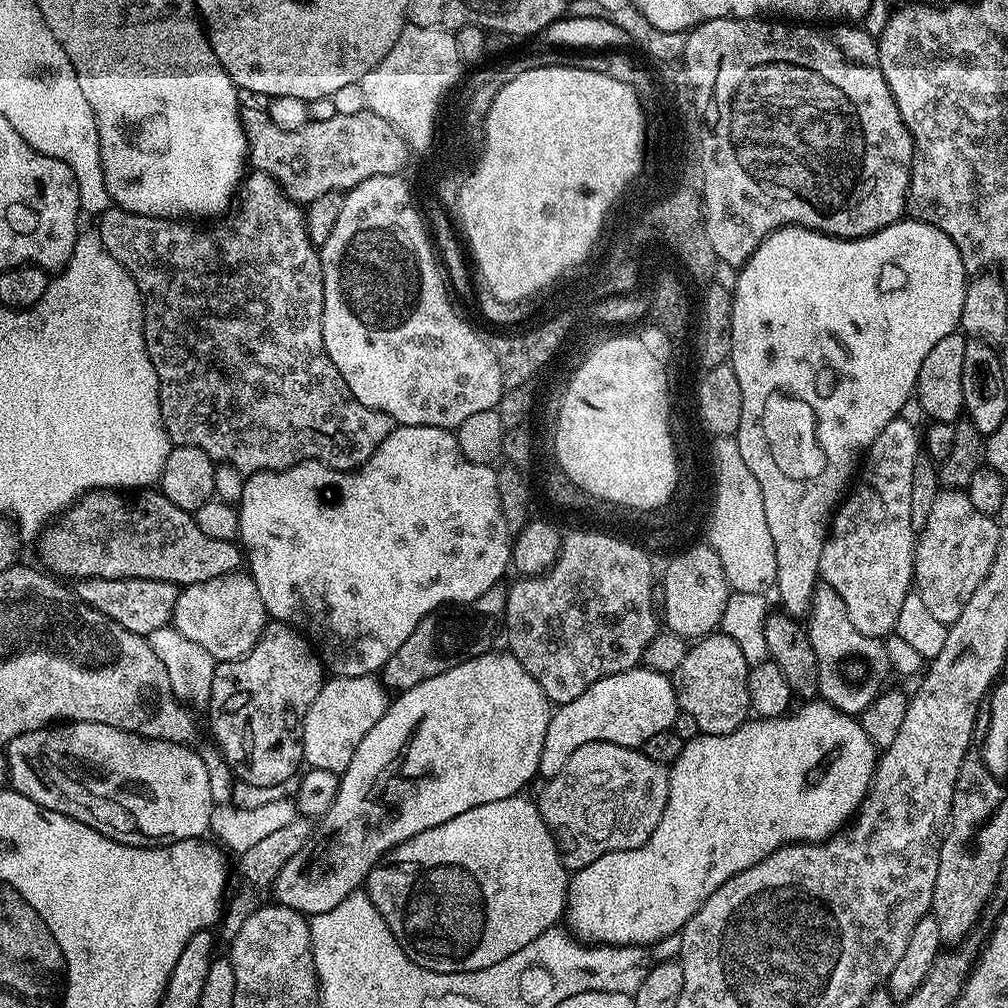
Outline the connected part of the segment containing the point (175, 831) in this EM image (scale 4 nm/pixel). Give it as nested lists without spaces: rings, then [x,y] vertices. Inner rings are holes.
[[[73,720],[22,734],[6,745],[6,752],[8,752],[6,753],[6,759],[8,761],[8,778],[11,791],[22,794],[28,800],[33,800],[35,804],[40,804],[43,808],[49,808],[58,814],[66,814],[70,818],[98,830],[98,834],[106,834],[123,844],[159,846],[173,840],[194,840],[203,837],[211,826],[211,810],[214,805],[212,776],[208,773],[207,762],[188,744],[175,744],[169,740],[149,740],[148,737],[139,736],[136,732],[118,730],[114,726],[102,726],[102,722]]]

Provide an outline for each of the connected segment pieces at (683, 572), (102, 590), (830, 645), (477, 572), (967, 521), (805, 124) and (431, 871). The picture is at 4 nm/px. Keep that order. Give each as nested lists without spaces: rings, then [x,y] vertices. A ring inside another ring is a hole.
[[[701,542],[685,552],[677,551],[672,561],[664,568],[664,580],[662,576],[662,588],[664,584],[664,604],[662,600],[662,620],[666,623],[667,631],[685,638],[699,638],[707,636],[720,628],[720,619],[726,610],[726,602],[730,595],[730,587],[726,574],[723,572],[722,562],[712,547]]]
[[[77,580],[74,595],[81,604],[89,604],[106,618],[118,622],[126,630],[147,638],[151,632],[165,627],[171,619],[177,585],[161,580]]]
[[[823,582],[817,583],[812,595],[812,610],[806,617],[806,631],[818,662],[820,696],[839,712],[859,714],[869,708],[881,695],[885,687],[883,684],[890,675],[885,641],[857,630],[854,622],[850,622],[850,614],[846,614],[842,598],[838,598],[836,591]]]
[[[434,426],[393,427],[391,434],[374,450],[365,464],[355,470],[340,472],[321,464],[319,460],[304,460],[278,472],[253,472],[245,479],[238,501],[240,514],[239,543],[246,557],[246,568],[253,582],[258,586],[258,594],[264,603],[265,613],[273,621],[291,624],[314,645],[325,669],[332,676],[368,676],[383,669],[384,663],[394,655],[398,646],[414,634],[418,622],[432,612],[443,609],[444,604],[463,606],[473,603],[482,594],[501,583],[504,571],[509,571],[512,563],[512,540],[502,506],[498,502],[495,467],[470,462],[462,454],[456,441],[455,431]]]
[[[944,490],[934,498],[930,518],[926,518],[926,526],[918,534],[912,574],[915,592],[938,622],[949,625],[962,614],[970,594],[978,590],[994,562],[999,537],[999,523],[974,510],[967,491]]]
[[[730,16],[714,18],[698,24],[687,33],[682,65],[684,76],[692,87],[690,104],[700,109],[707,134],[703,135],[704,177],[708,195],[708,232],[712,244],[724,256],[724,262],[739,269],[758,250],[770,232],[785,226],[810,228],[825,236],[857,240],[896,223],[905,215],[908,183],[912,173],[912,136],[902,122],[902,114],[890,94],[890,86],[882,74],[878,44],[873,35],[860,26],[793,26],[791,23],[771,24],[768,18],[734,20]]]
[[[521,794],[502,798],[498,802],[486,802],[486,806],[474,806],[466,810],[466,814],[458,814],[450,818],[450,822],[442,822],[440,826],[434,826],[430,830],[422,830],[414,838],[402,842],[393,848],[383,861],[372,869],[366,881],[366,895],[372,899],[378,914],[390,926],[394,938],[403,946],[410,959],[418,966],[435,972],[473,972],[482,970],[486,966],[494,966],[494,962],[502,962],[502,958],[510,958],[510,954],[518,954],[538,934],[557,927],[561,923],[566,912],[568,902],[568,882],[570,873],[564,866],[564,860],[560,857],[560,850],[556,847],[556,839],[552,837],[552,831],[546,826],[539,807],[527,800],[527,795]]]

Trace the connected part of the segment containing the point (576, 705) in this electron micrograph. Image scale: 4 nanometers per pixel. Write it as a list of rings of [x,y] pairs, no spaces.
[[[637,666],[610,674],[591,684],[586,691],[570,702],[559,705],[546,726],[546,742],[542,742],[539,775],[547,778],[558,774],[570,754],[586,742],[610,742],[627,748],[643,749],[646,738],[669,731],[676,721],[678,705],[676,691],[665,673],[647,666]]]

